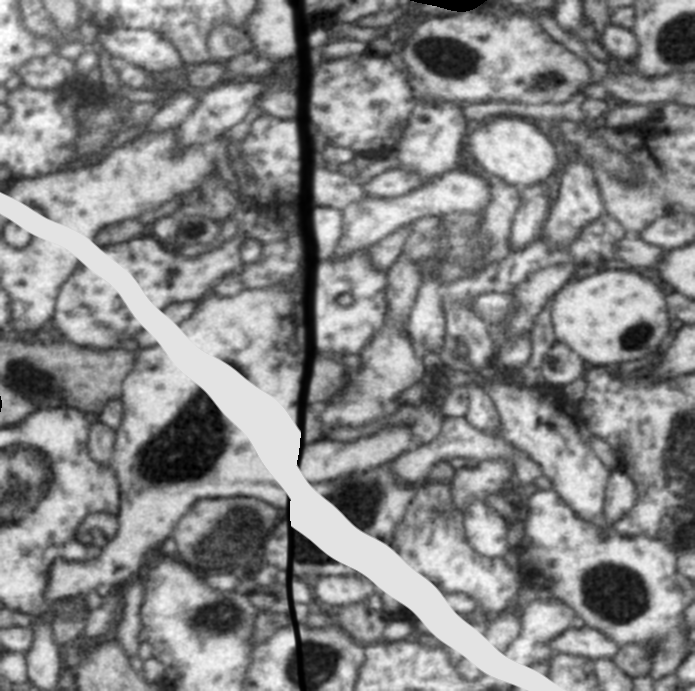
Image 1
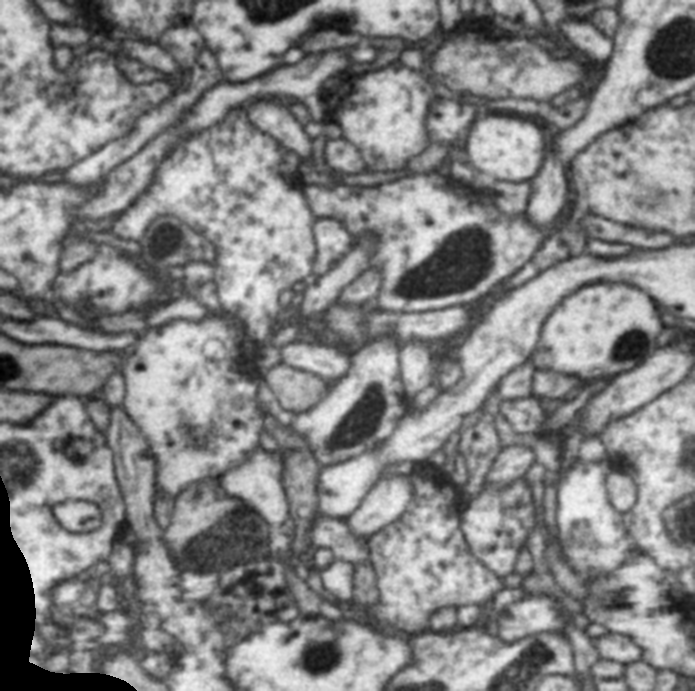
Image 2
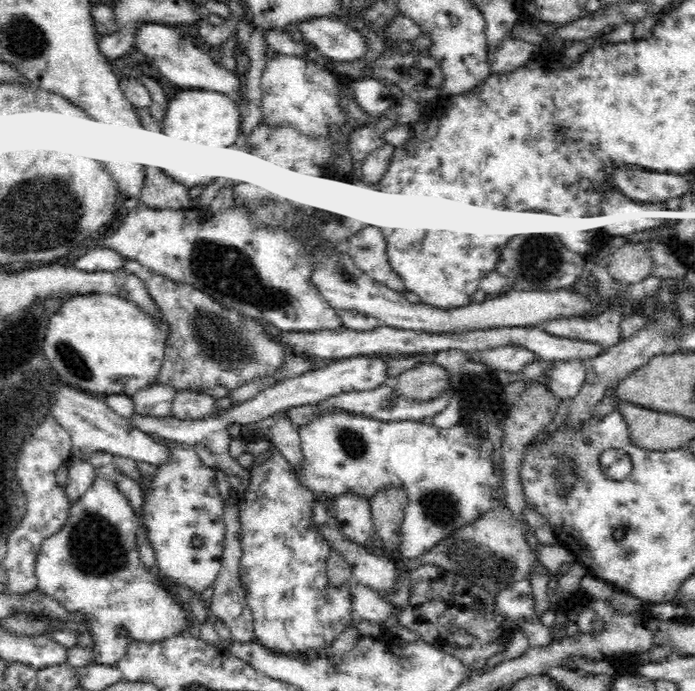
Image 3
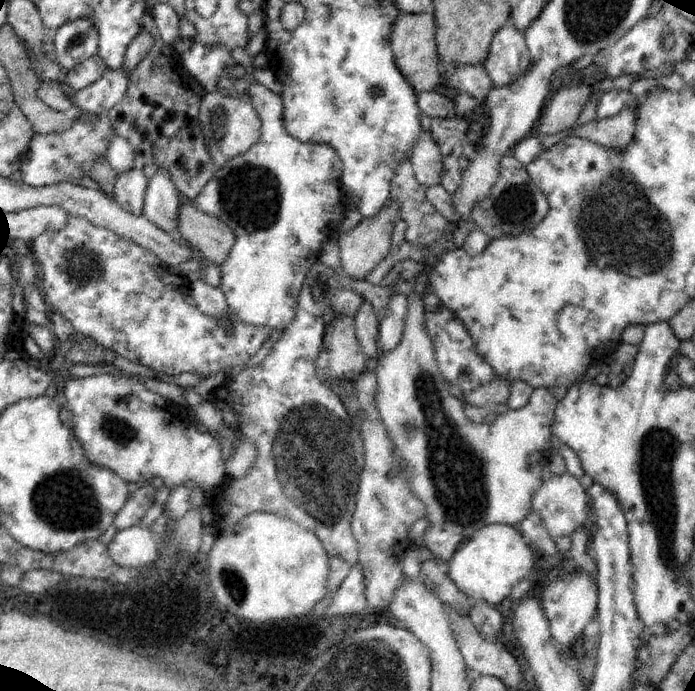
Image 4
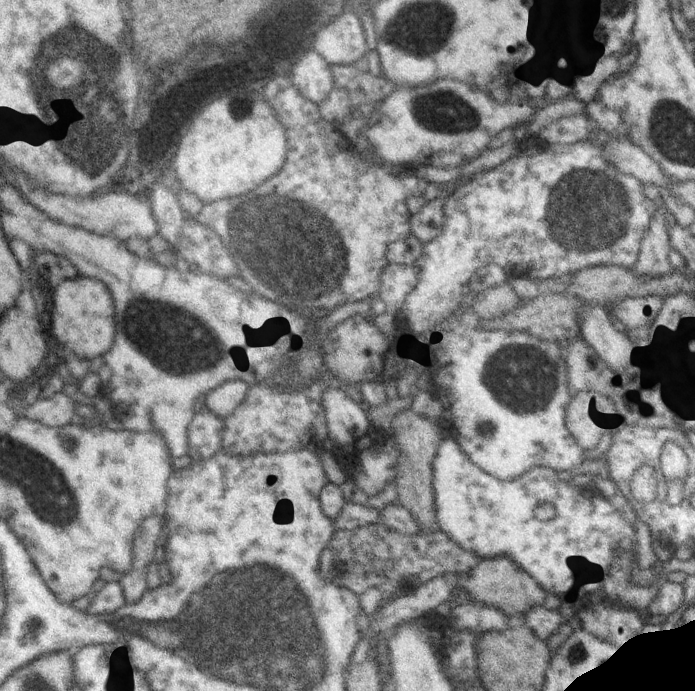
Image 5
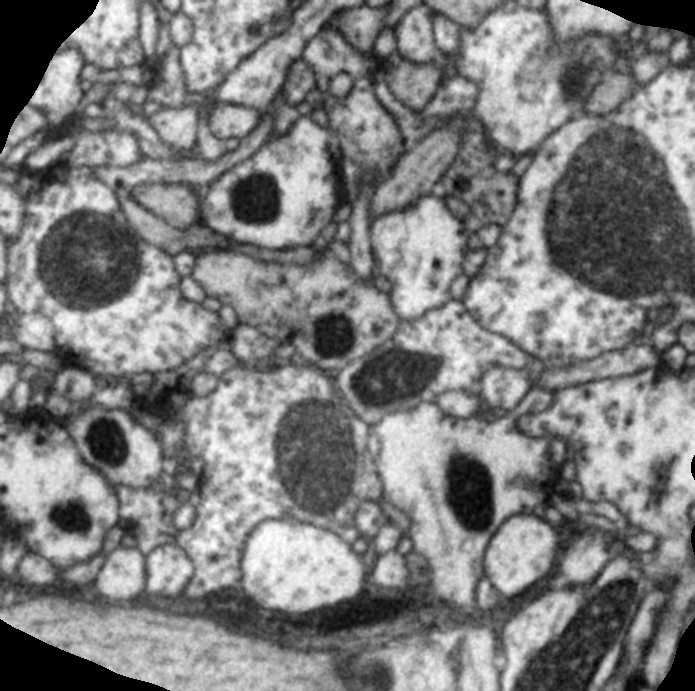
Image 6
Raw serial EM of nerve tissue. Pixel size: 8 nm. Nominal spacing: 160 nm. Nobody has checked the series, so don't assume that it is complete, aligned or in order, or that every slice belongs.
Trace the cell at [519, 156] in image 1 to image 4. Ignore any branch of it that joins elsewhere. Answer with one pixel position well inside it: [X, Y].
[484, 567]

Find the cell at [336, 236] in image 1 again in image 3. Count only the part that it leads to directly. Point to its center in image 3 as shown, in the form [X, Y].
[367, 252]

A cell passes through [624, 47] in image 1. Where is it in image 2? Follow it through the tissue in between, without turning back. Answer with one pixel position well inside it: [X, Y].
[582, 34]

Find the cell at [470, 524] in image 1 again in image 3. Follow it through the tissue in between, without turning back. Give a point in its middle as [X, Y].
[183, 511]

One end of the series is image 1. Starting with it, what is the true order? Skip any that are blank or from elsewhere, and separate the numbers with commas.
1, 2, 3, 4, 5, 6

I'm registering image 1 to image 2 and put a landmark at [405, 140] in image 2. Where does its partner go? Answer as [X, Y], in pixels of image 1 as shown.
[401, 126]

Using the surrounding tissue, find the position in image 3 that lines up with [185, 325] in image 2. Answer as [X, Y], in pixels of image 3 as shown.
[508, 336]

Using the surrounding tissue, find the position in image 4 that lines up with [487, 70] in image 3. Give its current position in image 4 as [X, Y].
[648, 332]

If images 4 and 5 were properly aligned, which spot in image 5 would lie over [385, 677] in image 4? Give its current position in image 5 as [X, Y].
[81, 144]

